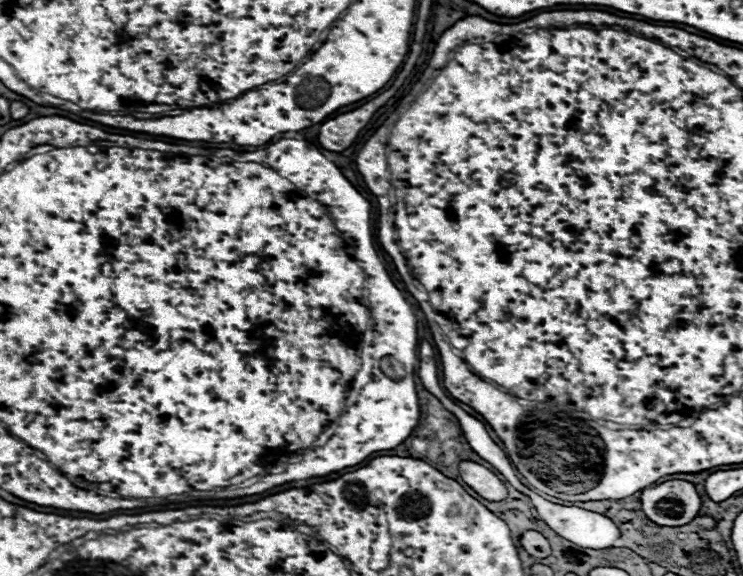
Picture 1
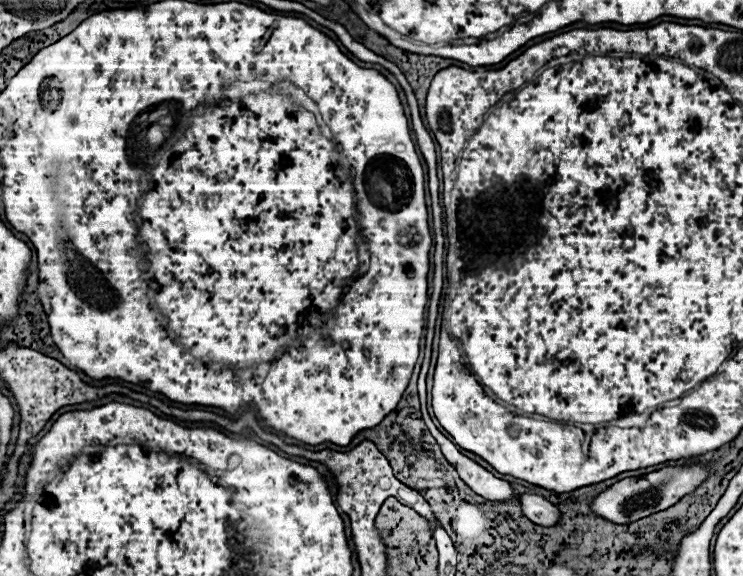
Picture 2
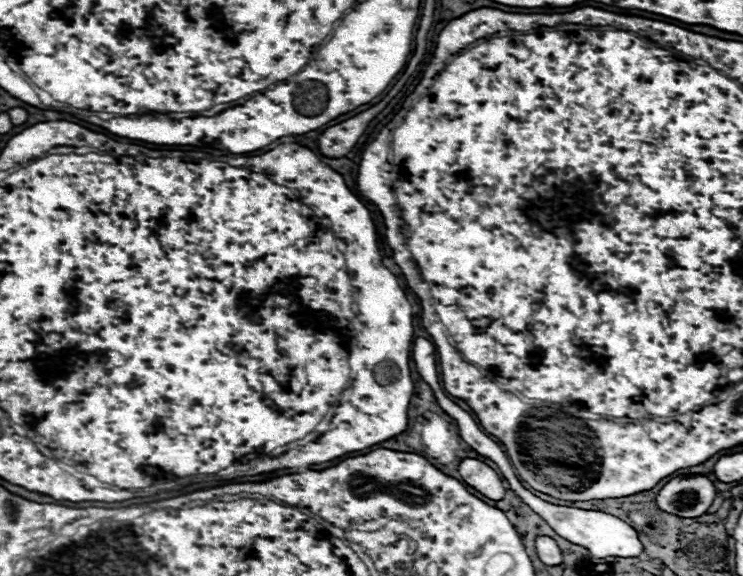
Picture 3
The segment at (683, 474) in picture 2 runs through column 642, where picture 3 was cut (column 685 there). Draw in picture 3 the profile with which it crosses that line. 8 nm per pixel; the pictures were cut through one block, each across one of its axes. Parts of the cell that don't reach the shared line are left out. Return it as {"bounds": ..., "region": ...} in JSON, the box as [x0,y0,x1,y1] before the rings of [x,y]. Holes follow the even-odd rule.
{"bounds":[656,476,714,518],"region":[[[676,476],[660,490],[656,504],[680,518],[698,518],[698,514],[706,514],[714,498],[714,482],[706,476]]]}

